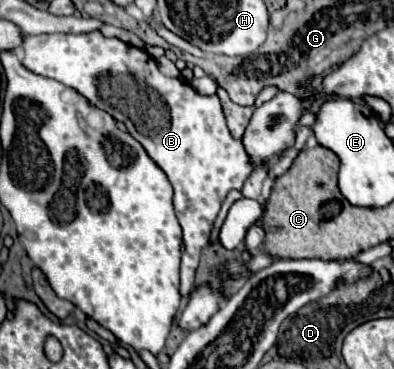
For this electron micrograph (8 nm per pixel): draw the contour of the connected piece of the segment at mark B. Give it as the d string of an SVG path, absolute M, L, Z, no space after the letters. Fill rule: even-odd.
M100 32L28 36L28 38L24 38L24 62L22 64L34 74L58 80L64 86L70 86L70 88L78 90L94 106L106 110L118 122L124 122L130 136L136 138L144 146L148 156L166 172L166 176L168 176L168 180L172 182L172 188L174 188L176 218L178 218L178 222L180 222L180 226L184 230L184 248L186 248L186 252L182 254L180 294L188 296L192 292L192 286L194 286L194 276L196 276L200 252L208 244L212 224L214 224L214 220L216 220L216 216L220 212L220 206L222 206L226 194L230 190L242 190L244 180L256 168L256 164L248 156L242 140L238 140L238 138L234 138L230 134L220 98L216 94L212 94L212 96L198 94L186 82L182 84L178 78L164 76L158 70L154 58L146 50L130 46L130 44L118 40L118 38L104 38ZM100 78L106 78L104 96L102 96Z

